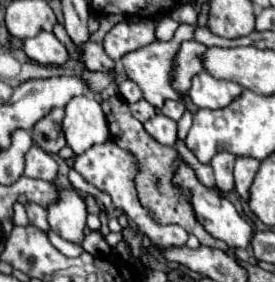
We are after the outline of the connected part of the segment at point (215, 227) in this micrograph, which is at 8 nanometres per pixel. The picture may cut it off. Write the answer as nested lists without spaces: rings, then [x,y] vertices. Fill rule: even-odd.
[[[181,163],[181,167],[177,169],[173,181],[175,181],[175,185],[181,185],[181,187],[185,187],[185,189],[191,191],[191,201],[193,201],[193,209],[195,209],[197,219],[199,219],[199,223],[201,223],[215,239],[225,241],[231,249],[245,249],[245,247],[251,243],[251,237],[253,237],[251,225],[237,213],[237,209],[233,207],[233,203],[227,201],[225,195],[221,195],[217,189],[209,189],[209,187],[201,185],[201,183],[197,181],[193,169],[191,169],[187,163]]]

